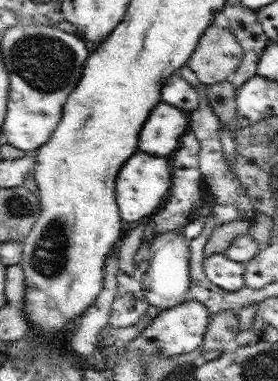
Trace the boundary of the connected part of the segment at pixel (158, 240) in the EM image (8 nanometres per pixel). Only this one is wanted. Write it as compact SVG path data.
M182 230L155 233L150 240L150 259L147 271L141 276L141 286L146 300L152 306L168 309L182 304L189 299L191 285L189 276L189 245Z

